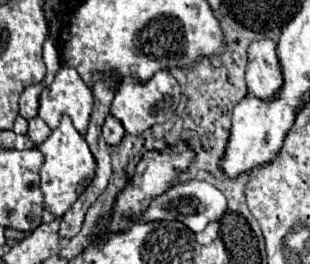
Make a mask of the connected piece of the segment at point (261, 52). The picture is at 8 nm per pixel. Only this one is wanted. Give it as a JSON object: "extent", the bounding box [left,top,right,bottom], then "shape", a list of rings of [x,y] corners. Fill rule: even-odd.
{"extent":[246,39,282,99],"shape":[[[258,39],[248,45],[246,65],[248,91],[260,99],[272,99],[282,85],[282,73],[272,39]]]}

